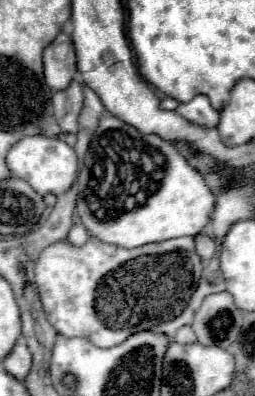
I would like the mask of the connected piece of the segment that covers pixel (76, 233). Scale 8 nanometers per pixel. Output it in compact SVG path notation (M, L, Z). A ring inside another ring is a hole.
M73 224L73 228L69 230L69 242L75 246L83 246L89 238L89 232L83 224Z

